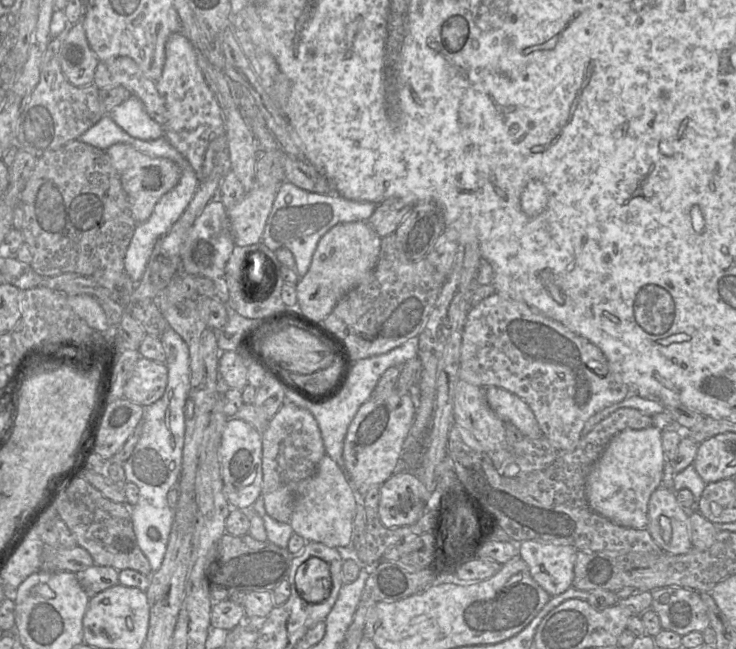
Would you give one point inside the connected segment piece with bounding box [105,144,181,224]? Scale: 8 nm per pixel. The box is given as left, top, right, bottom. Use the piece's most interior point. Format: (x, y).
(145, 180)

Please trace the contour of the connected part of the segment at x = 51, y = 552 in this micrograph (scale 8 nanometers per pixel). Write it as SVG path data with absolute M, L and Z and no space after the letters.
M45 545L41 556L41 571L77 573L94 565L92 556L80 546L65 548Z

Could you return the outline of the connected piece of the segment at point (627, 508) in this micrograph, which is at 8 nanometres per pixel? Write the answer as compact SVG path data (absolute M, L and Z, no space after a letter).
M653 425L641 430L624 429L609 441L586 479L586 498L594 512L619 526L647 528L649 499L662 485L666 462L661 433Z

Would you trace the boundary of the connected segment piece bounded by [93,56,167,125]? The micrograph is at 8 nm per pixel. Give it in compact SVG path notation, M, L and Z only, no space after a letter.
M126 56L99 61L93 84L99 89L122 86L137 97L148 115L160 125L167 121L167 110L156 81L144 76L136 62Z

